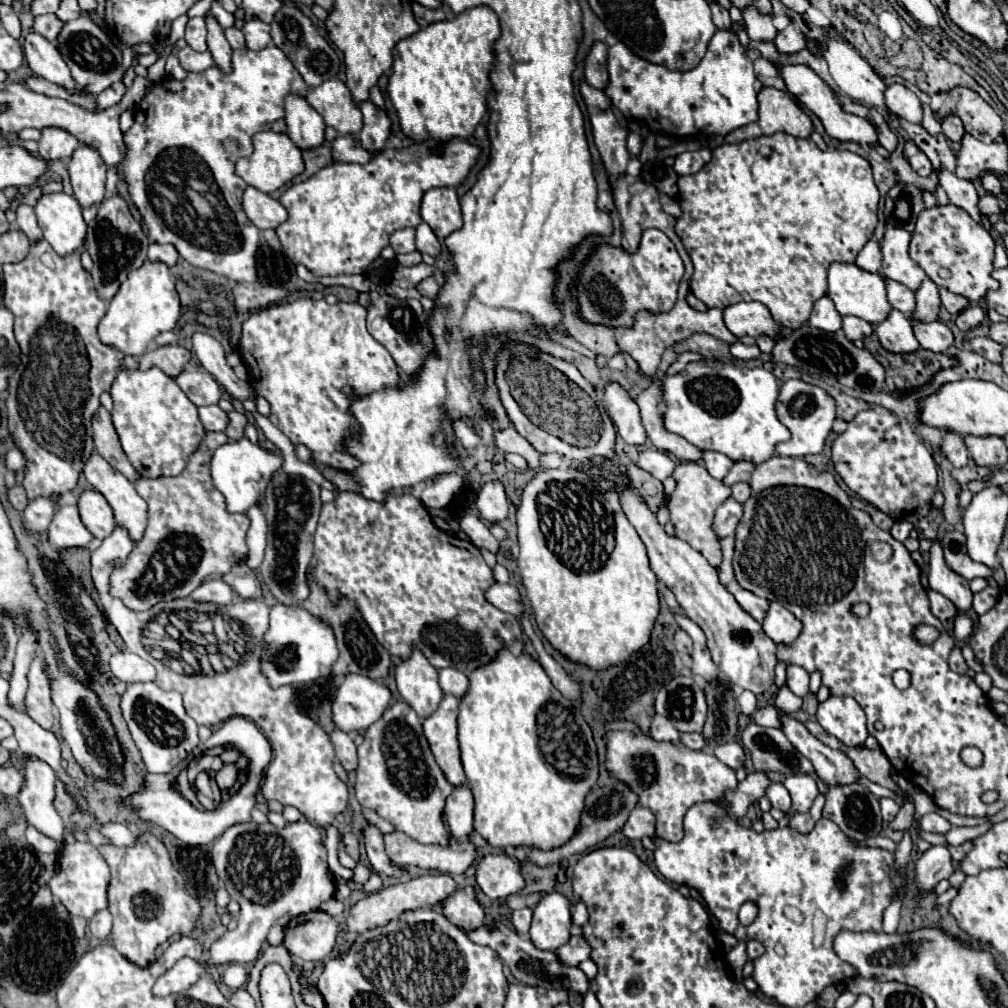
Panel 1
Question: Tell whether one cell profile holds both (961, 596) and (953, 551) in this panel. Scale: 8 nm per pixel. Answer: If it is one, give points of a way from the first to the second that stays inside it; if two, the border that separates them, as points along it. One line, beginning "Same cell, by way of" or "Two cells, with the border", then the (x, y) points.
Two cells, with the border (938, 540), (941, 542), (946, 564), (956, 574), (960, 574), (960, 576), (969, 581)

